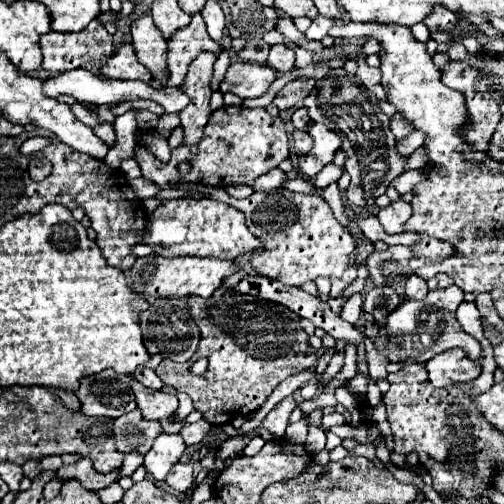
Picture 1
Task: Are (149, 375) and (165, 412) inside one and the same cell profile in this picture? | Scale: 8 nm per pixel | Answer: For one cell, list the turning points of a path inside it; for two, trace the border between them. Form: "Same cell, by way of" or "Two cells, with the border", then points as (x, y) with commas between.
Two cells, with the border (133, 378), (140, 381), (140, 383), (142, 383), (142, 385), (145, 385), (146, 387), (162, 390)

